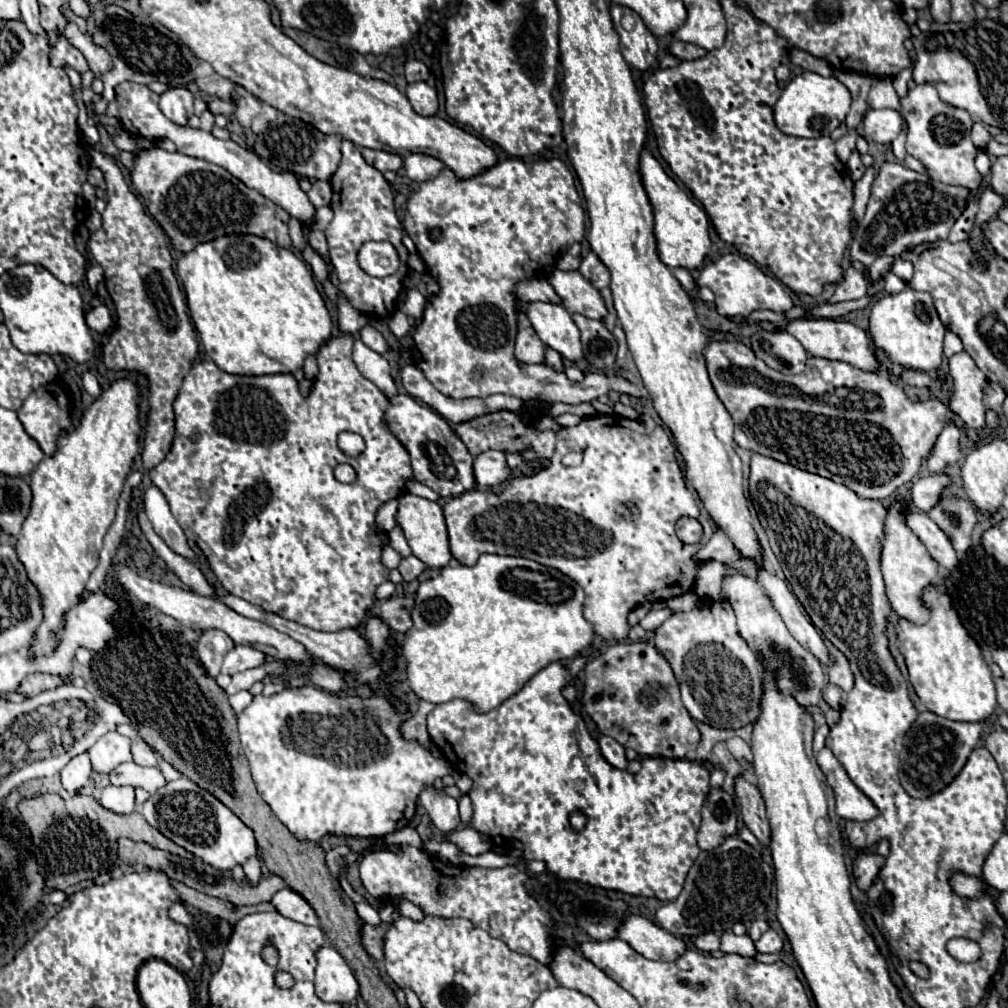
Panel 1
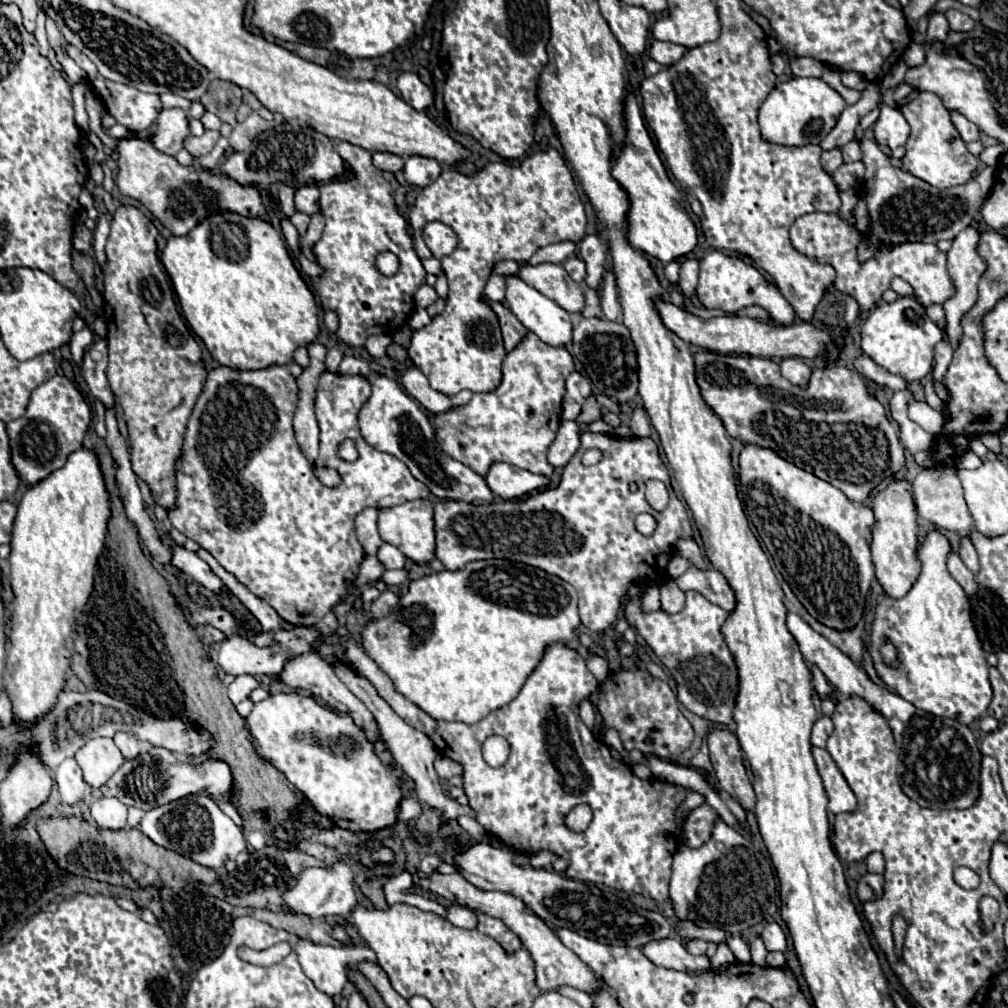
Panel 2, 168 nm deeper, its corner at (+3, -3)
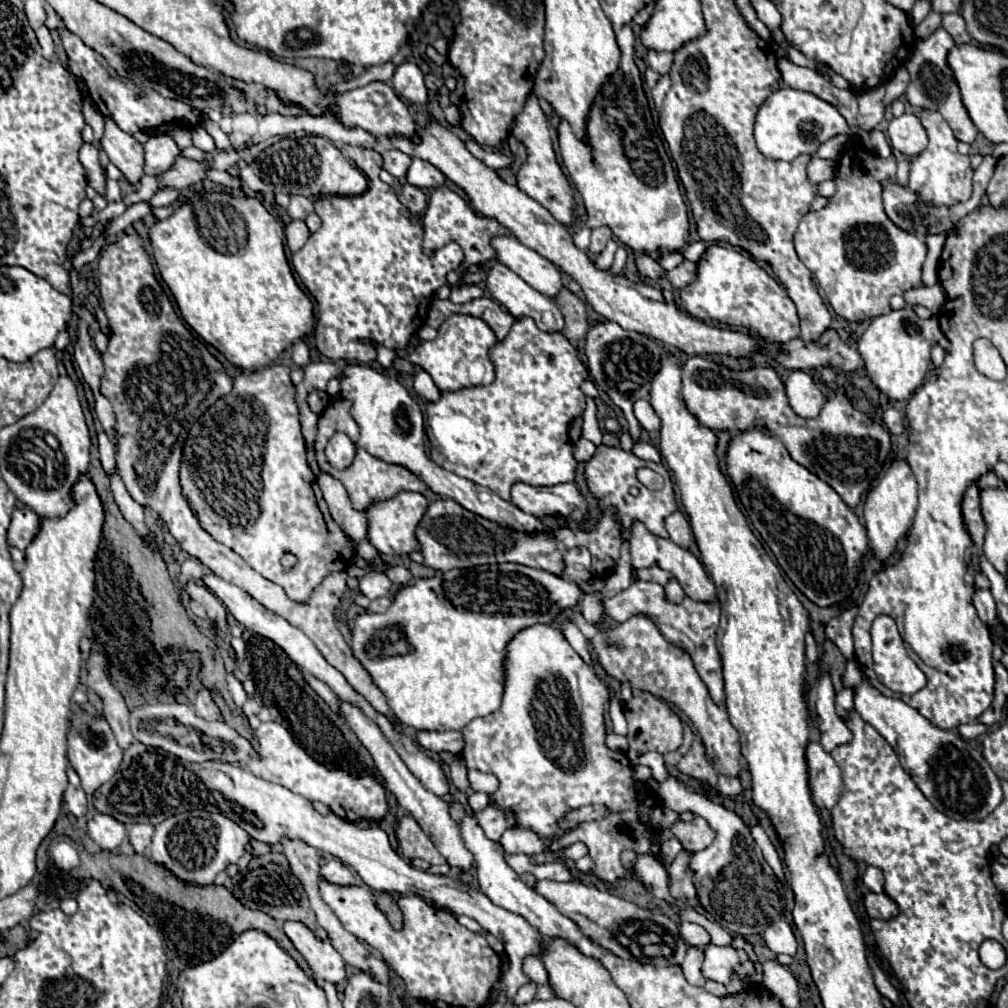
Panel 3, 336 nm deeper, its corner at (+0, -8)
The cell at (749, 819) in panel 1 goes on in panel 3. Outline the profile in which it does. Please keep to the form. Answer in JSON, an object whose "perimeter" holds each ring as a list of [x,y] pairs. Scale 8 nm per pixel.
{"perimeter":[[[634,616],[628,622],[612,626],[606,634],[598,634],[590,640],[598,654],[598,664],[620,682],[628,682],[632,688],[640,688],[664,700],[676,704],[696,726],[706,746],[708,758],[712,758],[714,768],[722,776],[738,776],[742,770],[740,736],[730,724],[724,708],[716,706],[692,666],[692,660],[678,646],[672,646],[658,632],[656,624],[646,616]]]}

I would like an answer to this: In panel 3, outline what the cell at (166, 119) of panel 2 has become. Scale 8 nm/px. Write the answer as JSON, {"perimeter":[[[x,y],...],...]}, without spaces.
{"perimeter":[[[168,134],[150,136],[150,140],[144,144],[144,152],[146,152],[146,164],[144,164],[146,174],[162,174],[180,156],[178,144]]]}

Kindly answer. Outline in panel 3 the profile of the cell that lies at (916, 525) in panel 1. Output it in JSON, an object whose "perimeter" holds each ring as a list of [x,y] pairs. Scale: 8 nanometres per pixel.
{"perimeter":[[[974,588],[974,596],[972,596],[972,604],[978,610],[978,616],[984,624],[994,624],[996,622],[996,604],[994,598],[990,594],[990,590],[986,588]]]}

